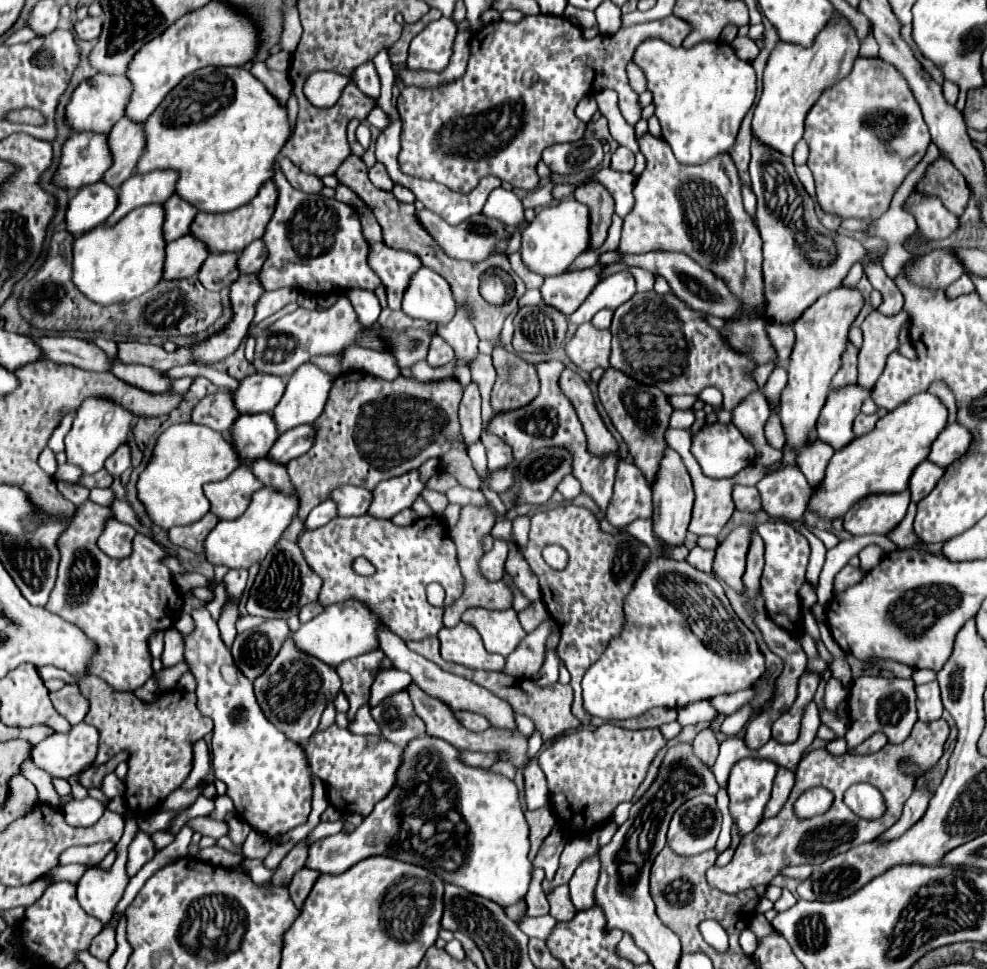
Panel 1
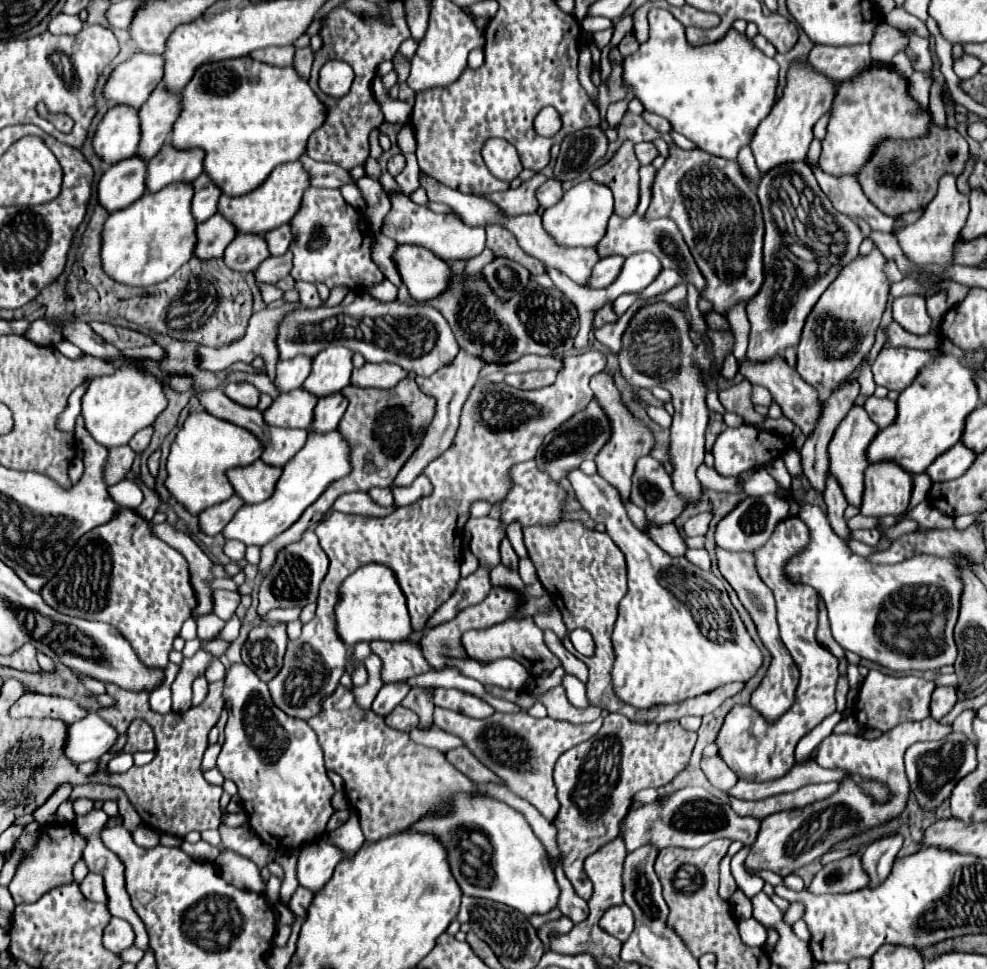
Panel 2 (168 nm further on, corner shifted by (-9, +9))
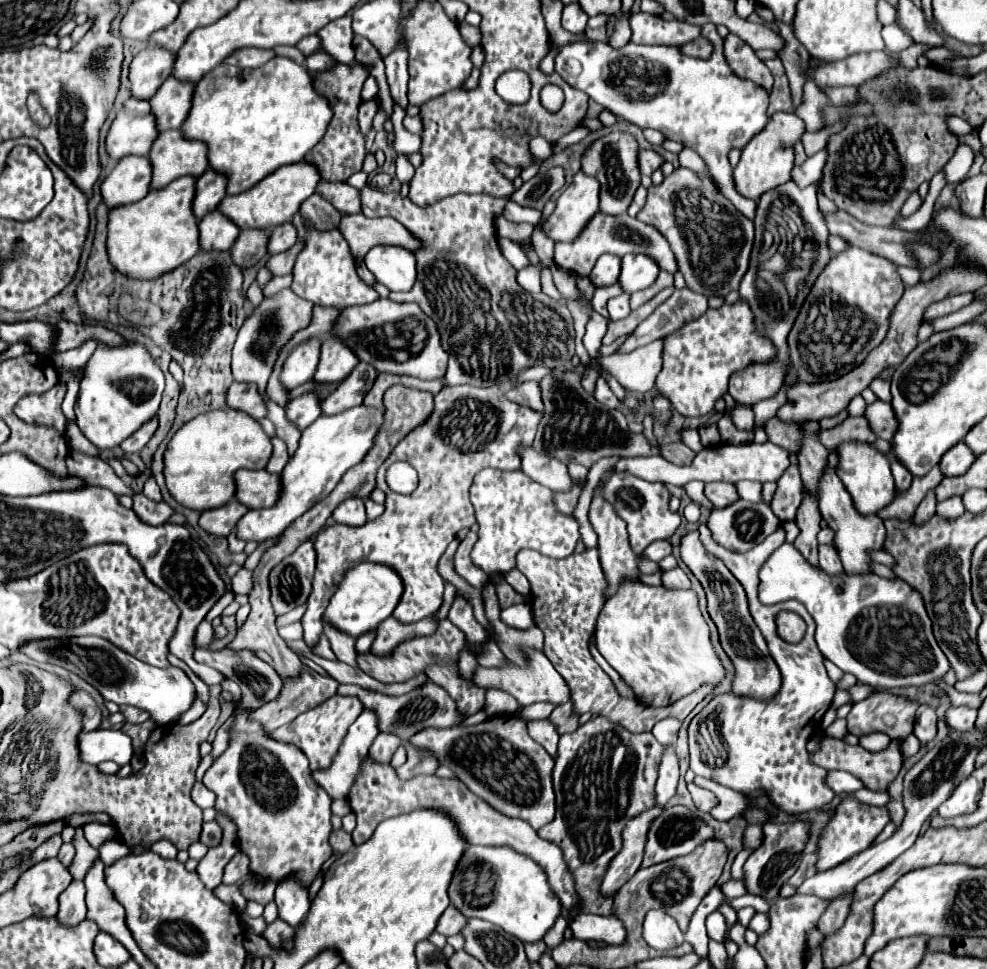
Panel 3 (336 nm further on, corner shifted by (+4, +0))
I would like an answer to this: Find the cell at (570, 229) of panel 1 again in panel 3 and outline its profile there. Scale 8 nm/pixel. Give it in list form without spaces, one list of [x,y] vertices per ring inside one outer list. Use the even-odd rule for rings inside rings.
[[[578,172],[574,184],[560,194],[556,210],[542,222],[542,232],[554,242],[574,242],[598,214],[598,188],[592,176]]]

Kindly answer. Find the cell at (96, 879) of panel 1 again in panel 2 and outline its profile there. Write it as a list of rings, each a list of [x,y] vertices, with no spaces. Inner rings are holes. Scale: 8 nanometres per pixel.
[[[89,873],[89,875],[79,883],[79,887],[81,887],[81,893],[83,893],[85,899],[89,899],[89,901],[97,901],[97,903],[105,903],[105,901],[107,901],[101,875],[97,875],[97,873]]]

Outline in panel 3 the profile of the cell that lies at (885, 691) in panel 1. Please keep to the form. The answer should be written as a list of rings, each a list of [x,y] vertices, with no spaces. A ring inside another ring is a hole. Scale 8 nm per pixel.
[[[874,690],[868,698],[854,702],[848,720],[848,732],[862,736],[886,732],[890,738],[906,738],[914,728],[916,708],[920,704],[908,696]]]

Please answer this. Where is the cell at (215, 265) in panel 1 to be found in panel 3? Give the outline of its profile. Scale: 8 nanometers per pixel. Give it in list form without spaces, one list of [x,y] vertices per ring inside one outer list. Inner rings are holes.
[[[242,230],[234,246],[230,248],[232,262],[238,268],[256,266],[260,260],[266,258],[266,240],[268,230]]]

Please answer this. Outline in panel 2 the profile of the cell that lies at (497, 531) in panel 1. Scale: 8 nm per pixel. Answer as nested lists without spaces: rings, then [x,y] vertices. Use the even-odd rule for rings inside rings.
[[[507,537],[501,541],[501,563],[503,563],[505,567],[509,567],[509,569],[515,569],[515,571],[517,571],[519,557],[515,555],[515,551],[513,551],[513,547],[511,547],[511,543],[509,543],[509,539],[507,539]]]

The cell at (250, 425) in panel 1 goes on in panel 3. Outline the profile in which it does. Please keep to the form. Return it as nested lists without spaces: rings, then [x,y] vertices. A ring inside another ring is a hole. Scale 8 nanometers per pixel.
[[[304,394],[286,404],[286,418],[302,432],[320,416],[320,398],[316,394]]]

